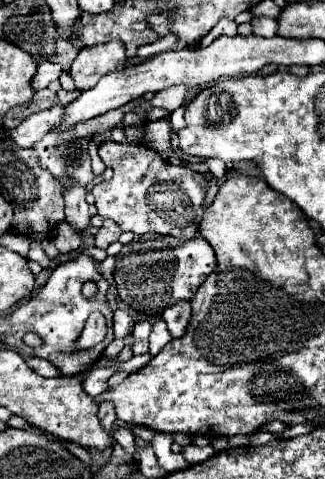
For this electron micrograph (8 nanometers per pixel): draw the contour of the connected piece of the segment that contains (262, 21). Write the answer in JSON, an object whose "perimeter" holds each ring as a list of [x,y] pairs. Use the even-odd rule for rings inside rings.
{"perimeter":[[[254,17],[252,27],[254,27],[254,35],[260,35],[260,37],[276,35],[276,19],[272,17]]]}

